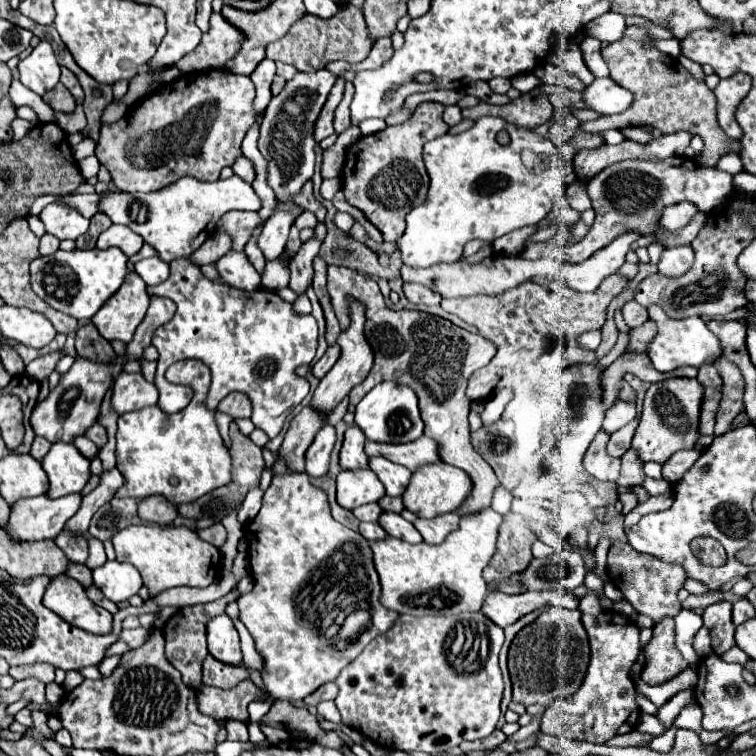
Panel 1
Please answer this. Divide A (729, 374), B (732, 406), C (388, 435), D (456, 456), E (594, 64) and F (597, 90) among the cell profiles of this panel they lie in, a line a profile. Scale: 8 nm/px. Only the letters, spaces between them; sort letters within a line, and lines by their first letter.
A B
C
D
E
F

